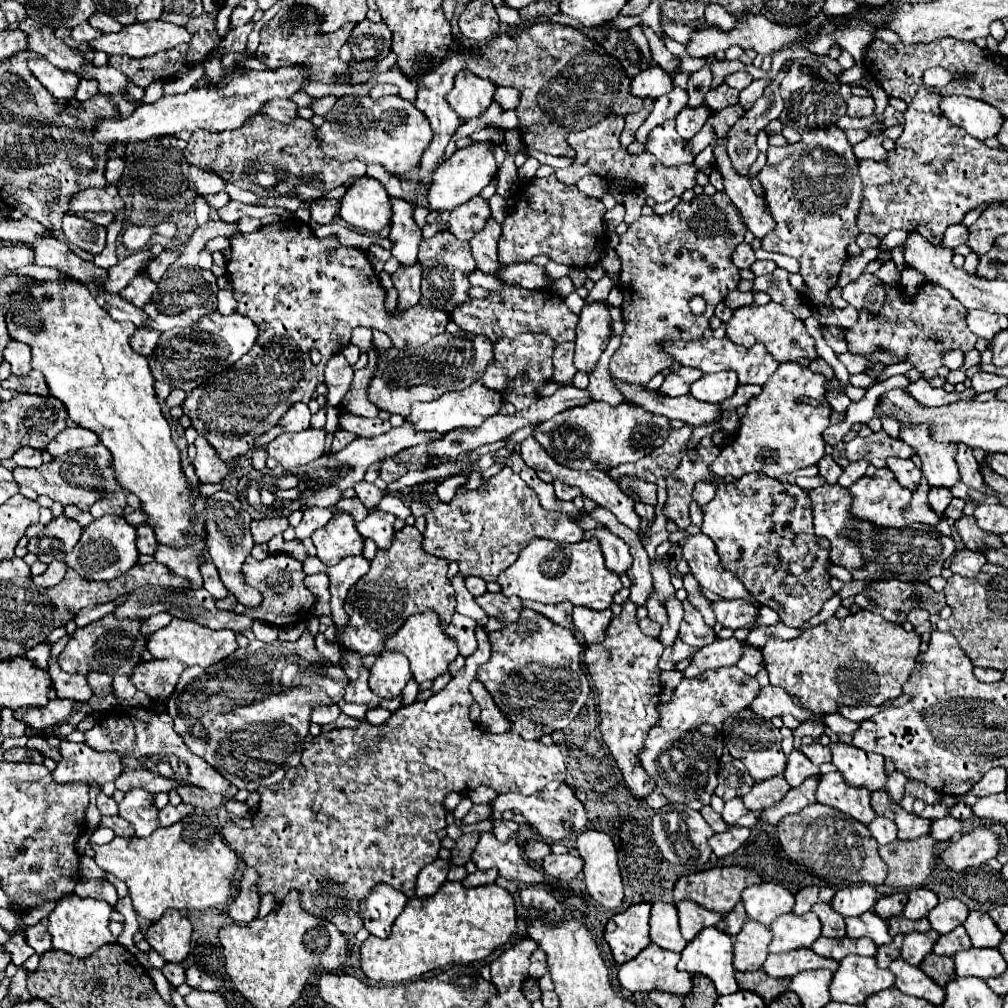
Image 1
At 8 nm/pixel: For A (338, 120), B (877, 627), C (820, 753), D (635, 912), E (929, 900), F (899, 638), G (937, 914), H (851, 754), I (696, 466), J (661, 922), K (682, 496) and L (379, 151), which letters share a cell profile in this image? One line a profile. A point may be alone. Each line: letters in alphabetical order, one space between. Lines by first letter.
A L
B F
C
D
E
G
H
I K
J

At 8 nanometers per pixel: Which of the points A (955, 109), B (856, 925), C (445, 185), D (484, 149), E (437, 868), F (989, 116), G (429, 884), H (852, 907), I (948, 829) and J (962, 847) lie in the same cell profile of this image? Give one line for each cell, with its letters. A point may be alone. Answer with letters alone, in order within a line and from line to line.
A F
B
C D
E G
H
I
J

